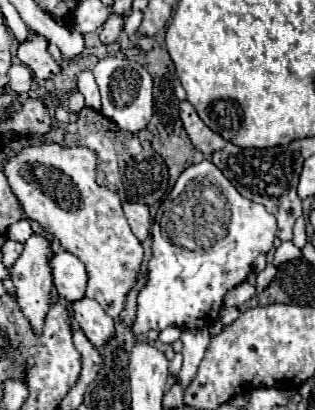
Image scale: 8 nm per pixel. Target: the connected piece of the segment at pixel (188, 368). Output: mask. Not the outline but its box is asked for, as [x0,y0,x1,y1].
[179,327,211,391]

